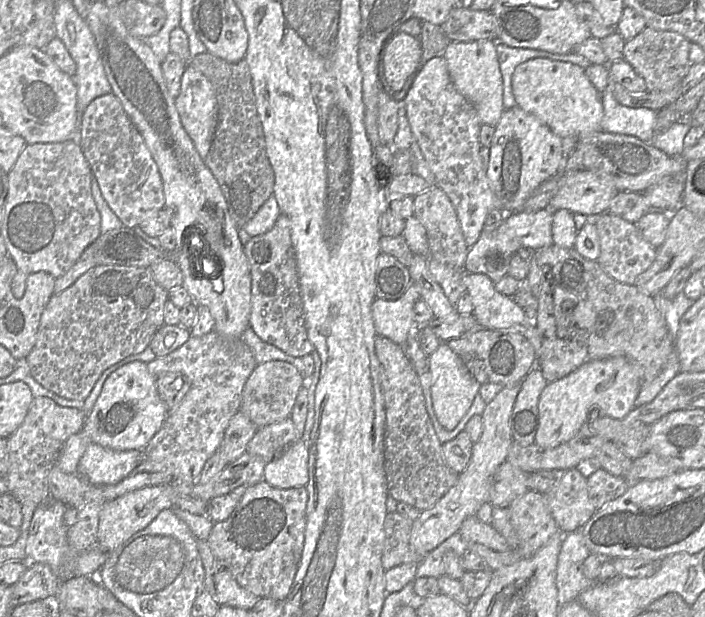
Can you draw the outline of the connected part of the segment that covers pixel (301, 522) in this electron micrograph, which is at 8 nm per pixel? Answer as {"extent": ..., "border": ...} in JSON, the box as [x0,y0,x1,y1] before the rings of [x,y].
{"extent":[207,480,307,601],"border":[[[265,480],[246,486],[230,516],[213,524],[207,543],[215,559],[228,564],[247,591],[259,598],[285,601],[303,551],[307,500],[305,487],[280,489]]]}

